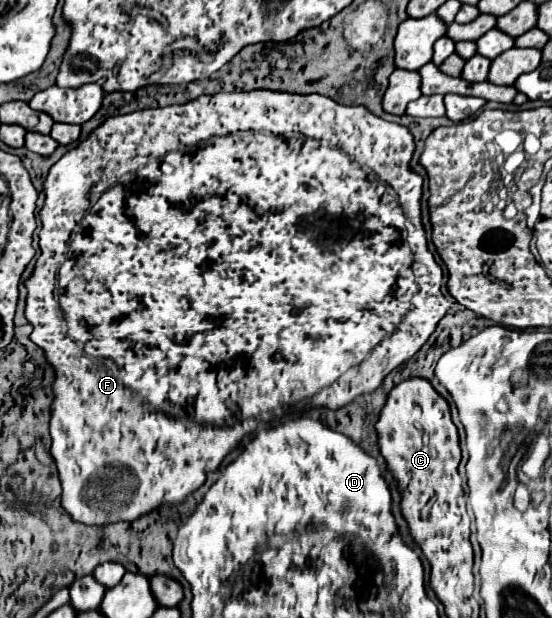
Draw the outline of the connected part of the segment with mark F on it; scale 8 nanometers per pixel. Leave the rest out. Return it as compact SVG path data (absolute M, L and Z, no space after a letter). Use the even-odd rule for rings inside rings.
M238 91L202 95L184 105L110 117L94 129L86 141L54 163L44 183L46 201L40 211L42 255L36 261L32 277L26 281L26 319L34 325L30 339L44 349L46 359L56 371L50 453L56 461L64 489L62 507L72 521L84 525L134 521L162 503L182 503L206 481L206 473L216 471L222 459L250 431L248 423L262 413L262 407L320 405L340 409L356 395L372 393L392 369L408 361L428 341L438 321L450 309L450 301L442 293L442 269L426 249L426 237L420 223L422 177L408 167L412 153L414 139L406 127L384 121L368 113L364 107L338 105L324 95ZM206 399L220 399L214 401L214 411L208 407Z

